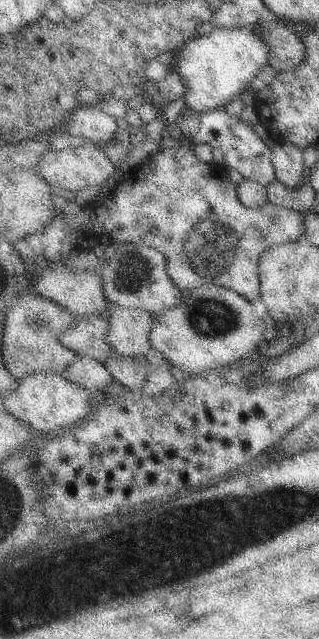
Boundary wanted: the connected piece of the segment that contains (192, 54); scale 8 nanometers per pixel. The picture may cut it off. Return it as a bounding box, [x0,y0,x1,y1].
[175,28,272,113]

